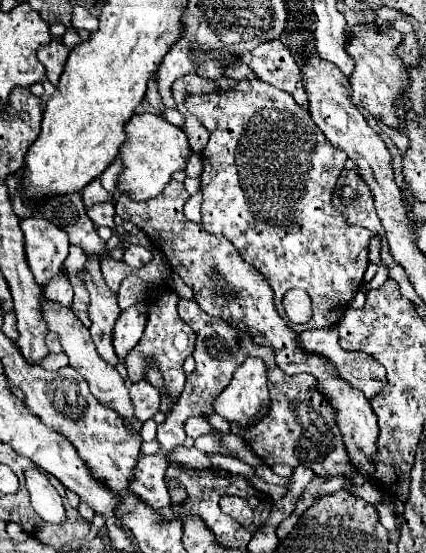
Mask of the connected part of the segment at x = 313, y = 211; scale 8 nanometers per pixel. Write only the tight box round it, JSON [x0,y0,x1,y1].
[184,79,370,333]

